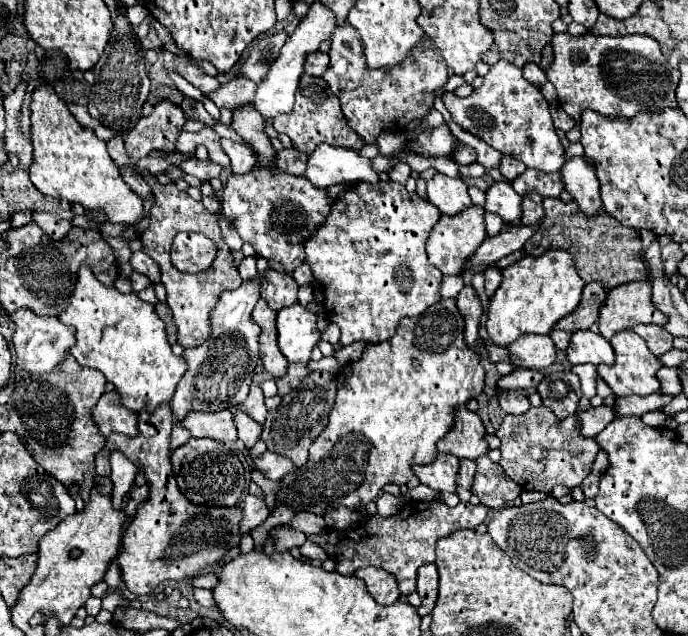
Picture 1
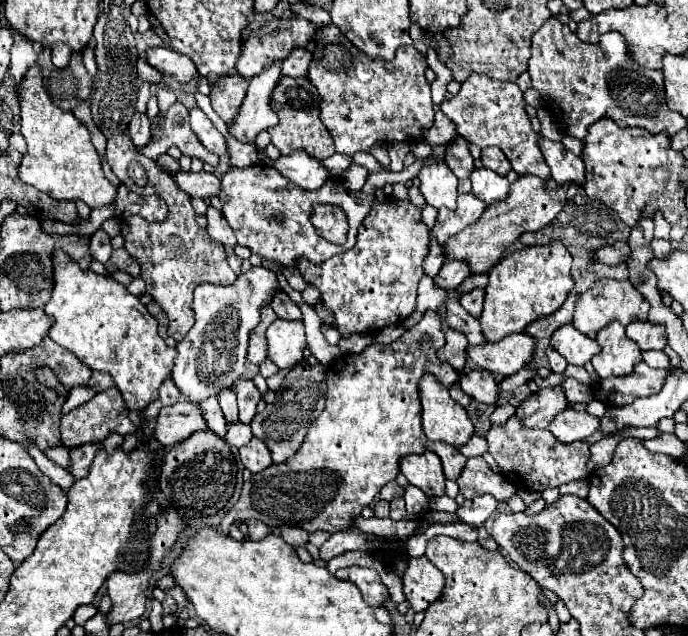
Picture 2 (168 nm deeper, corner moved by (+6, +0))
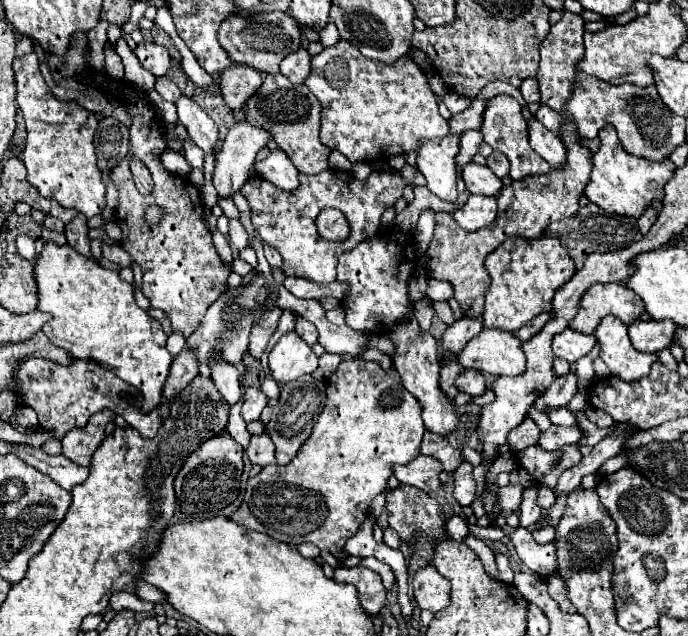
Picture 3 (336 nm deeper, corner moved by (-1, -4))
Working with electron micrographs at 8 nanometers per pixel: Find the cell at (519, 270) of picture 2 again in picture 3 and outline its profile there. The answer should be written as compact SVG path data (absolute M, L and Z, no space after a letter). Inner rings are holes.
M520 236L508 238L486 256L484 268L490 274L486 308L482 316L484 326L506 332L522 328L528 320L532 320L532 316L538 316L540 312L548 312L556 288L566 284L576 272L576 266L568 252L564 252L560 240L550 236L540 236L536 240L526 240Z

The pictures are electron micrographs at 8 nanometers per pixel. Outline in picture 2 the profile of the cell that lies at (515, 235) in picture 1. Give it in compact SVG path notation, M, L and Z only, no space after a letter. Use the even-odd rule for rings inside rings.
M445 260L443 268L435 276L435 284L445 288L445 290L451 290L451 288L457 288L469 274L471 272L469 272L469 266L465 262L461 262L461 260Z

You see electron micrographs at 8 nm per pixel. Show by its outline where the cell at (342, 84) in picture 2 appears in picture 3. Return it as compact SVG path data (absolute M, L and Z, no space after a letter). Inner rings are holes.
M340 40L336 46L324 48L318 56L312 56L312 70L304 84L322 106L320 142L330 150L344 154L352 164L370 164L394 154L406 154L416 150L422 138L444 138L450 132L448 122L438 114L436 94L430 90L424 72L410 56L400 56L396 64L384 64L380 60L364 58L352 44Z

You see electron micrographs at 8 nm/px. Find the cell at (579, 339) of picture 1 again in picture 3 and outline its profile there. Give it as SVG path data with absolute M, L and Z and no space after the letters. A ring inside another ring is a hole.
M566 328L564 332L554 336L552 348L558 358L564 358L568 362L578 362L594 348L594 344L596 344L596 338L592 334L582 334L572 328Z

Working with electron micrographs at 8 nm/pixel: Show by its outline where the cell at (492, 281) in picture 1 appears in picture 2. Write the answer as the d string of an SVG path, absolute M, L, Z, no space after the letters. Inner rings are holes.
M473 288L471 292L461 296L461 306L471 314L471 316L481 316L483 310L483 298L485 298L485 290L483 288Z

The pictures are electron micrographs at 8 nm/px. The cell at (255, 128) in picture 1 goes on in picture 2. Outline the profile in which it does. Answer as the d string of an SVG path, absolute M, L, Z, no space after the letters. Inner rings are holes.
M239 74L221 76L211 86L213 110L225 120L225 124L231 124L231 120L237 118L245 92L247 92L247 80L243 80Z

